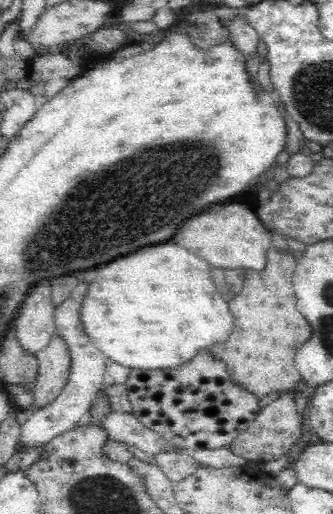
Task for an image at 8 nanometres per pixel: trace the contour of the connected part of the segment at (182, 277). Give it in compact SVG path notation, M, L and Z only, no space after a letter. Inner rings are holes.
M173 243L151 245L127 259L105 263L99 267L97 276L88 285L81 305L80 320L85 334L108 360L129 369L154 370L187 363L199 350L223 343L233 331L234 317L229 305L217 297L215 285L209 277L211 265L205 259Z

